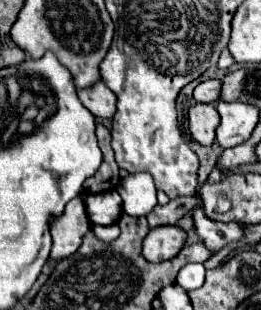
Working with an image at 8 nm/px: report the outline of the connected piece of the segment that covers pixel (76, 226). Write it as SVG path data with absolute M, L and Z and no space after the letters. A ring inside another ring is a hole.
M73 198L63 214L49 218L53 248L49 254L51 262L59 262L71 254L75 254L81 246L83 236L91 230L91 222L87 218L87 208L81 198Z

